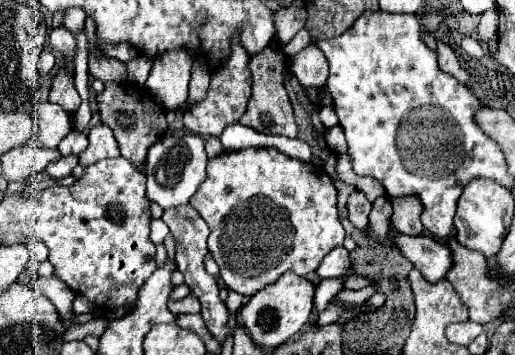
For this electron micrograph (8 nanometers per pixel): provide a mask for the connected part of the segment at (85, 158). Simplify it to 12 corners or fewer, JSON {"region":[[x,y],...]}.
{"region":[[96,125],[80,165],[88,167],[106,157],[120,157],[112,129]]}

